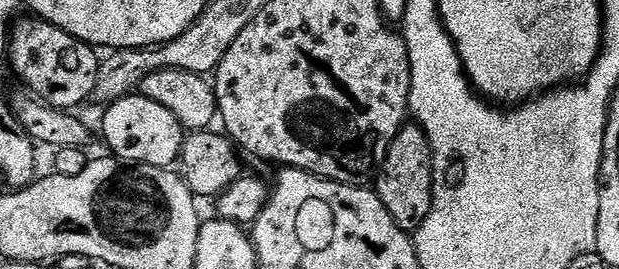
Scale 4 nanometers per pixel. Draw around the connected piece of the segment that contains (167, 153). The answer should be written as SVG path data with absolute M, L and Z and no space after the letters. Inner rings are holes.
M138 93L116 99L108 107L111 108L103 115L103 139L111 146L110 154L114 158L125 163L144 163L145 165L165 168L170 168L180 162L185 128L179 124L177 117L173 117L173 113L169 113L169 109L157 105L157 101L147 99Z

